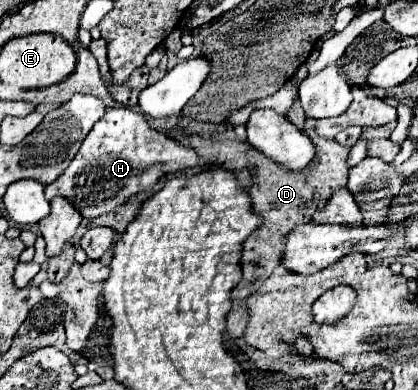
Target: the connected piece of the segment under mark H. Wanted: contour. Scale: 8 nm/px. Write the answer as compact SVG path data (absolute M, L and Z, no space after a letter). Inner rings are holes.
M107 108L103 118L95 122L93 130L83 140L69 170L45 186L45 196L51 200L61 194L81 212L81 216L93 220L105 212L113 212L137 192L149 190L163 174L175 172L183 166L193 166L197 160L199 156L195 150L185 148L175 138L167 138L165 134L153 130L143 114L109 114ZM91 174L93 180L83 180Z

